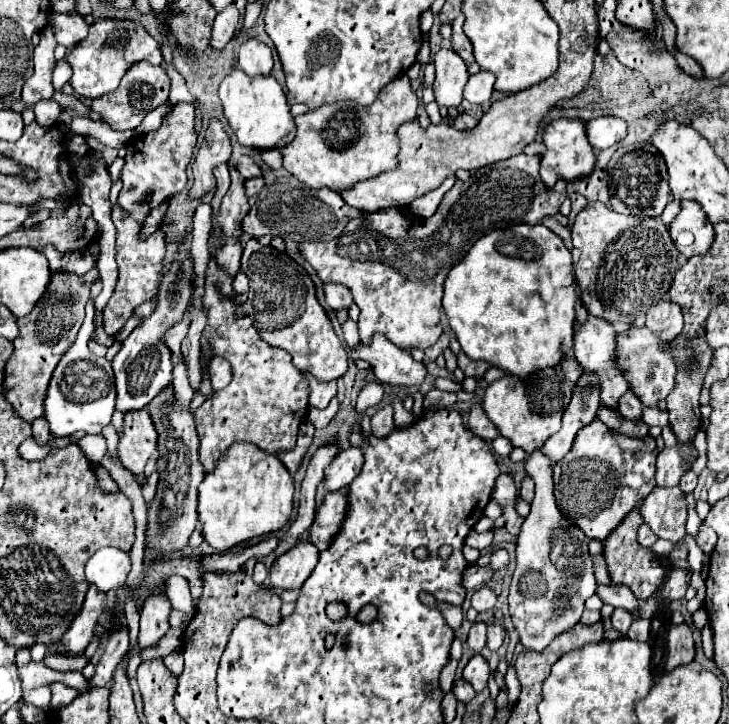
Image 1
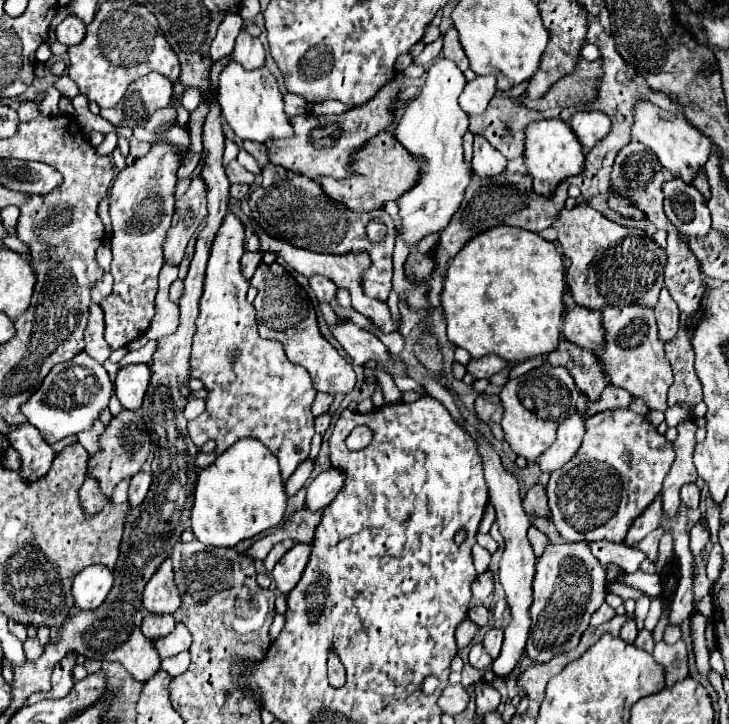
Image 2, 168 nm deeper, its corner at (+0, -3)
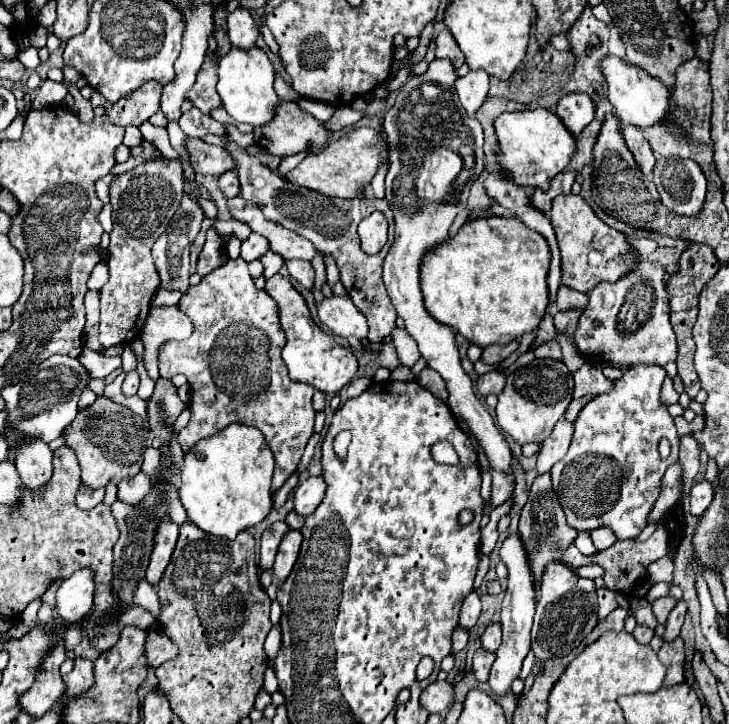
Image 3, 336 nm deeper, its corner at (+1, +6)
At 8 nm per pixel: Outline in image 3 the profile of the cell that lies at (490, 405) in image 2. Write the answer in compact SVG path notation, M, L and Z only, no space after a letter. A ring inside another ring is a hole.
M490 371L486 375L480 375L478 381L476 381L476 389L480 391L482 397L488 397L488 395L500 395L502 389L504 389L504 375L498 373L498 371Z

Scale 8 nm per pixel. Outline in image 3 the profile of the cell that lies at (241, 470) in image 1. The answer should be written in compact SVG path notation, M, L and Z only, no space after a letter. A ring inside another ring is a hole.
M232 423L210 439L202 439L184 457L184 467L180 473L180 501L188 511L188 519L204 533L234 539L240 531L258 525L272 509L272 473L274 455L268 449L264 435L256 427L246 427Z

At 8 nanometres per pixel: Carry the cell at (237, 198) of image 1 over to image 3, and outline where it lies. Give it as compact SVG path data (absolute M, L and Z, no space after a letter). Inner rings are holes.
M226 259L224 265L216 267L208 277L204 277L198 285L192 285L180 299L178 307L192 319L194 331L184 341L166 341L160 347L160 375L174 377L172 373L184 373L188 377L188 385L192 387L190 401L190 423L178 433L178 443L182 453L186 455L200 439L212 437L222 431L228 423L244 423L250 427L258 427L276 459L274 471L274 491L284 485L284 481L296 471L304 447L314 433L314 417L316 411L312 407L314 387L308 383L292 381L288 377L288 369L280 359L280 349L284 347L284 331L280 329L276 301L272 301L262 289L254 287L254 281L248 273L248 263L238 259Z

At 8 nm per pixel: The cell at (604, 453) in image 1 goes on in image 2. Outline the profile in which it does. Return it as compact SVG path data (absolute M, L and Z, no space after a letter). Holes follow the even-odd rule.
M633 398L627 408L605 410L585 420L585 436L577 454L559 470L551 472L547 484L551 520L569 542L611 540L623 542L633 520L661 492L675 450L647 420L649 408Z

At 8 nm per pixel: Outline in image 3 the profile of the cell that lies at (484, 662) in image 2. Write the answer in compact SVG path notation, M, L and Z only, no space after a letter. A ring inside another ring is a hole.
M478 649L478 651L474 653L474 659L472 659L474 677L476 677L478 681L486 681L492 663L494 663L494 653L490 653L490 651L486 651L486 649Z

